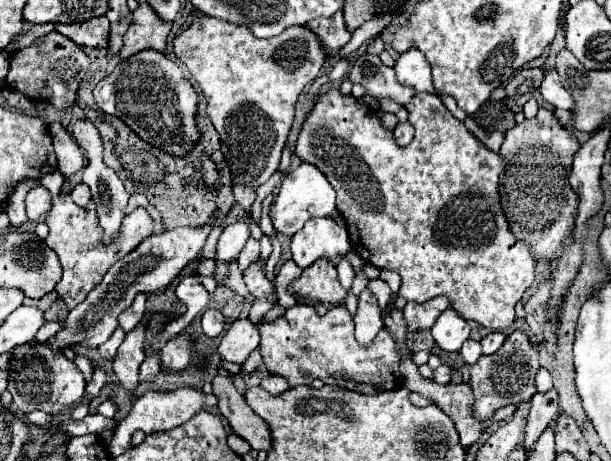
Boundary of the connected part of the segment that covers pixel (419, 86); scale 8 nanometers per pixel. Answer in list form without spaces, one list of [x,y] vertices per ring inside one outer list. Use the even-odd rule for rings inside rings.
[[[420,51],[402,53],[394,67],[398,81],[406,87],[412,87],[416,93],[436,93],[430,77],[430,65]]]

